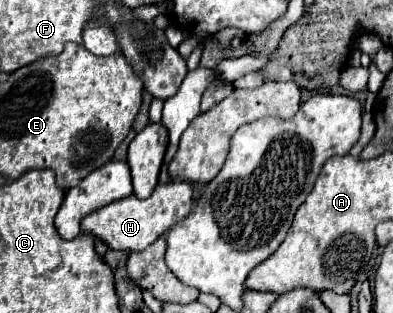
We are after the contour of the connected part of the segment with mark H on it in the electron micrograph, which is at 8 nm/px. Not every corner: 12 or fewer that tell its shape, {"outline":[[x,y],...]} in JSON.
{"outline":[[188,182],[158,184],[88,214],[112,250],[148,248],[192,210]]}

